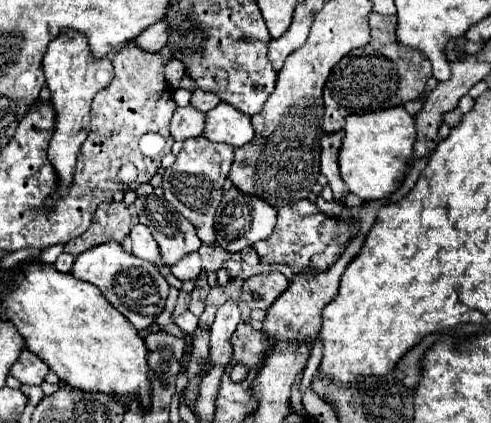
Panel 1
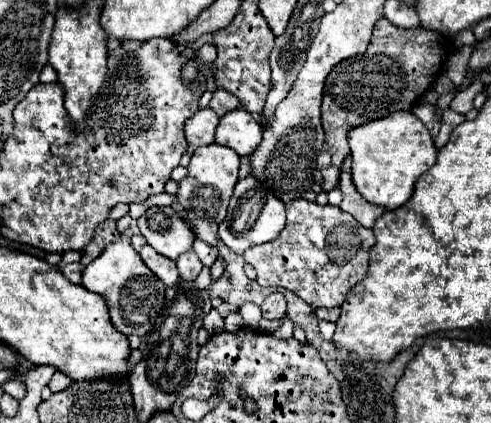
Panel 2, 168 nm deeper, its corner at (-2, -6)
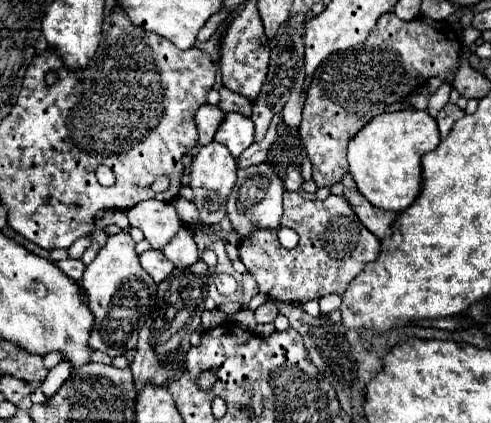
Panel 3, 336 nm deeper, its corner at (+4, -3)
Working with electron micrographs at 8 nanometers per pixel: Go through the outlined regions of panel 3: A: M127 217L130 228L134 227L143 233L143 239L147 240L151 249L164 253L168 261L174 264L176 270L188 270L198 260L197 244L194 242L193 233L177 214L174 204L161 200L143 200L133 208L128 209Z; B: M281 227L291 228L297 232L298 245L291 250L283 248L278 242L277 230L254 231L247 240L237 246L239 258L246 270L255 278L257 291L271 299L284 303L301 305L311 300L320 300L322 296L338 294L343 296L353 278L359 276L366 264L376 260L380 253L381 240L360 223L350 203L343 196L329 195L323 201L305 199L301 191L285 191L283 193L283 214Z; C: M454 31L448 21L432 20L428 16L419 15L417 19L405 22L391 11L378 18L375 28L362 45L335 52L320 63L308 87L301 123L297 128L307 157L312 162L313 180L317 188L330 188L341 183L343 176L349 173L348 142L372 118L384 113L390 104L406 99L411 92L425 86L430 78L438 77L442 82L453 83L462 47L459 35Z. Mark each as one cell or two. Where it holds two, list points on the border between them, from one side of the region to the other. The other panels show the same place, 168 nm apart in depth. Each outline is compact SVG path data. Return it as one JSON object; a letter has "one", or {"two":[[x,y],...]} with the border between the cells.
{"A":{"two":[[184,224],[172,238],[161,251]]},"B":"one","C":"one"}

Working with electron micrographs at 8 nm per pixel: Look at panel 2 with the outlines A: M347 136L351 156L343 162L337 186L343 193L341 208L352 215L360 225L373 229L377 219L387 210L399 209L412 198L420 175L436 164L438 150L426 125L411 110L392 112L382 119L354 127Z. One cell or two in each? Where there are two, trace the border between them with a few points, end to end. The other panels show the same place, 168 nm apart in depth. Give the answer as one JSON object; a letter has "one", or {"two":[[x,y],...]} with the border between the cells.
{"A":{"two":[[351,156],[350,173],[356,190],[373,204],[387,209]]}}

